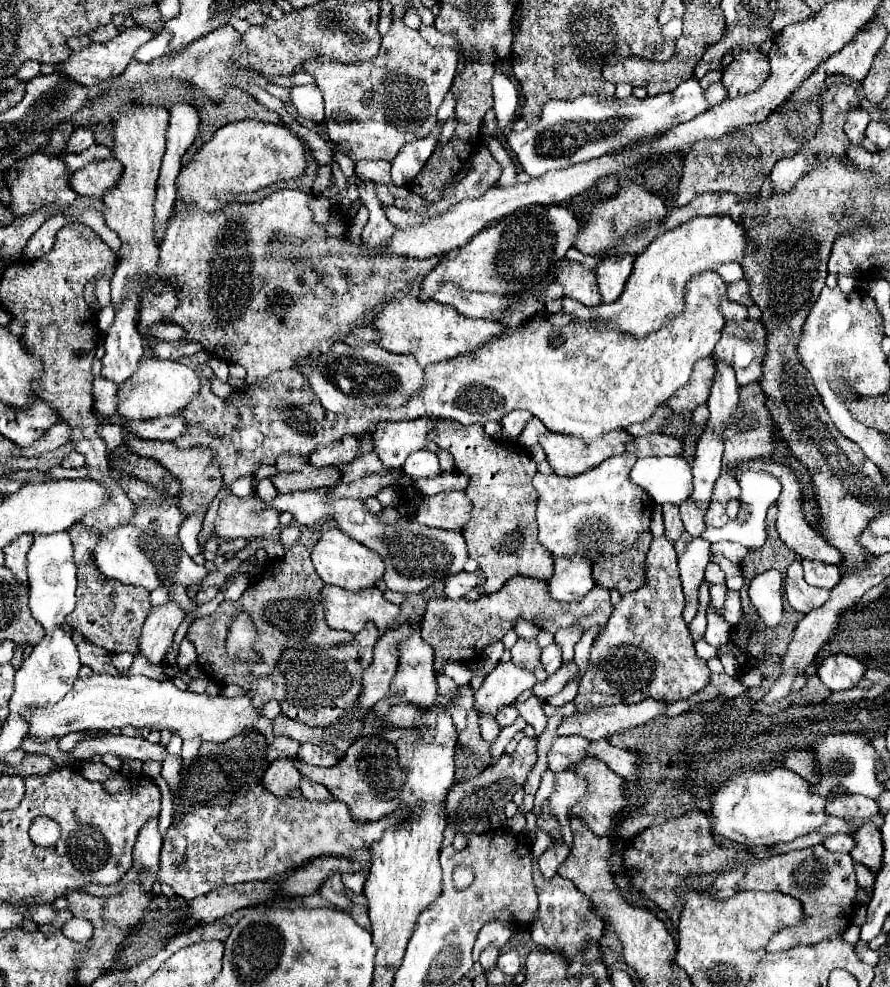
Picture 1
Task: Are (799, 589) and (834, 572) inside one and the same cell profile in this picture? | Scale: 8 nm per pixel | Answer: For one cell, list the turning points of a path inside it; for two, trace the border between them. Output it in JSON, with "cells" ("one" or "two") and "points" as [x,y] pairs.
{"cells":"two","points":[[802,561],[804,579],[807,581],[807,584],[810,584],[811,586],[816,586],[817,588],[824,588],[825,590],[830,591]]}

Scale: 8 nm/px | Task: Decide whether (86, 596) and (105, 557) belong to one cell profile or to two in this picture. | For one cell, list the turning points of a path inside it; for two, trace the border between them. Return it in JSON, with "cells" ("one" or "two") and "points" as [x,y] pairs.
{"cells":"two","points":[[100,533],[91,558],[96,571],[100,575],[105,576],[105,578],[110,579]]}

